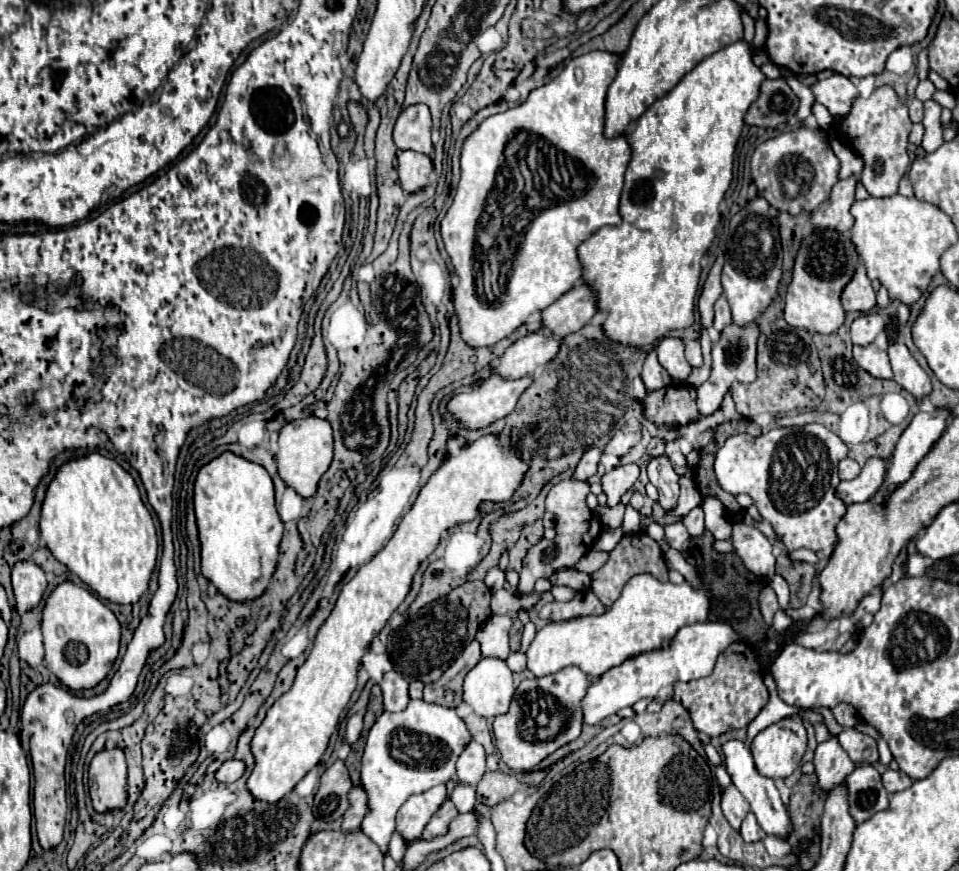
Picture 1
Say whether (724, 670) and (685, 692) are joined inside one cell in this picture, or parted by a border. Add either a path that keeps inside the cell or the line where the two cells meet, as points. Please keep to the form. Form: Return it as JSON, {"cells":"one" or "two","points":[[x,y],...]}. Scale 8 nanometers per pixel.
{"cells":"one","points":[[703,688]]}

